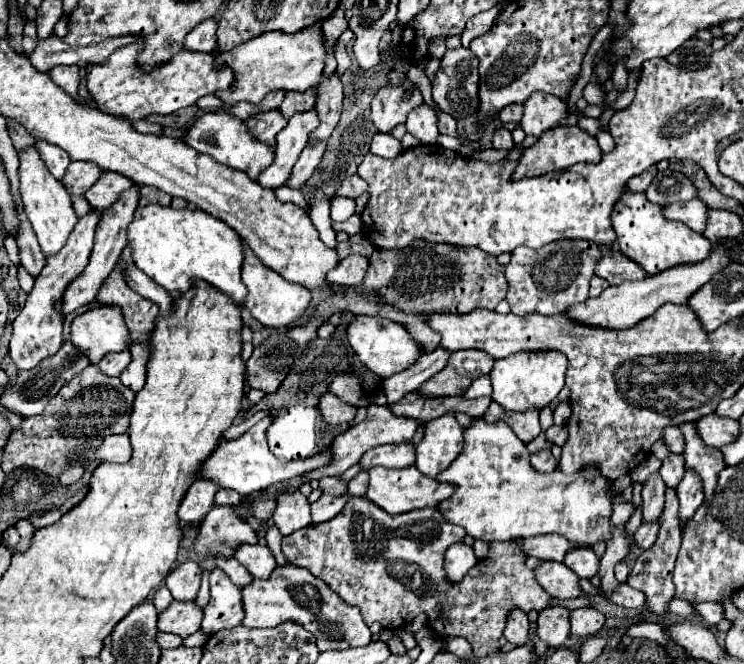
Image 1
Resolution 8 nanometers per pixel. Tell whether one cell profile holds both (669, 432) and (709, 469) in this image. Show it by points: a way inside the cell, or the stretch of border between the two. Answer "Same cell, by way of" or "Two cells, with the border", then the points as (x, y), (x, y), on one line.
Two cells, with the border (679, 426), (685, 441), (683, 454)

